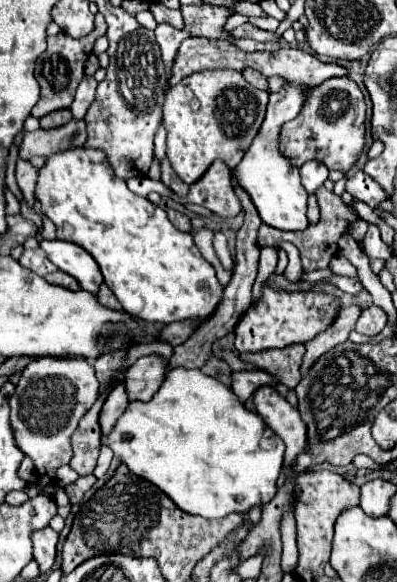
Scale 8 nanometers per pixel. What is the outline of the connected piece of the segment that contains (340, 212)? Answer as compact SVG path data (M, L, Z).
M318 189L316 193L318 197L318 205L320 205L320 221L316 225L310 225L308 229L304 231L278 231L266 223L260 225L258 229L258 247L278 247L282 241L290 241L298 247L300 251L300 259L302 259L302 269L306 273L310 271L316 271L316 269L328 269L328 263L330 263L330 257L336 255L336 241L340 239L340 235L344 233L346 227L350 227L358 217L350 211L350 207L346 207L342 203L340 197L336 197L332 191L328 189Z

